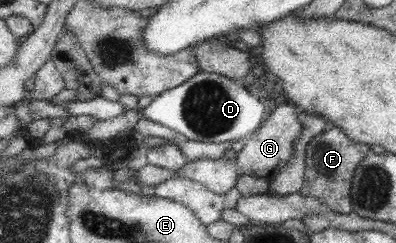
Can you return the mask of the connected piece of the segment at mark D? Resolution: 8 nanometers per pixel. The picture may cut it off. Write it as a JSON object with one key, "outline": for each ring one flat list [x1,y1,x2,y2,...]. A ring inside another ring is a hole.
{"outline":[[198,71,191,79,184,81,176,88,161,92,146,107,142,108,144,119,158,122,177,134,186,136,188,140,198,142,231,142,245,140,252,134,266,118,262,96,250,92,244,84,237,84,237,80,222,74]]}

